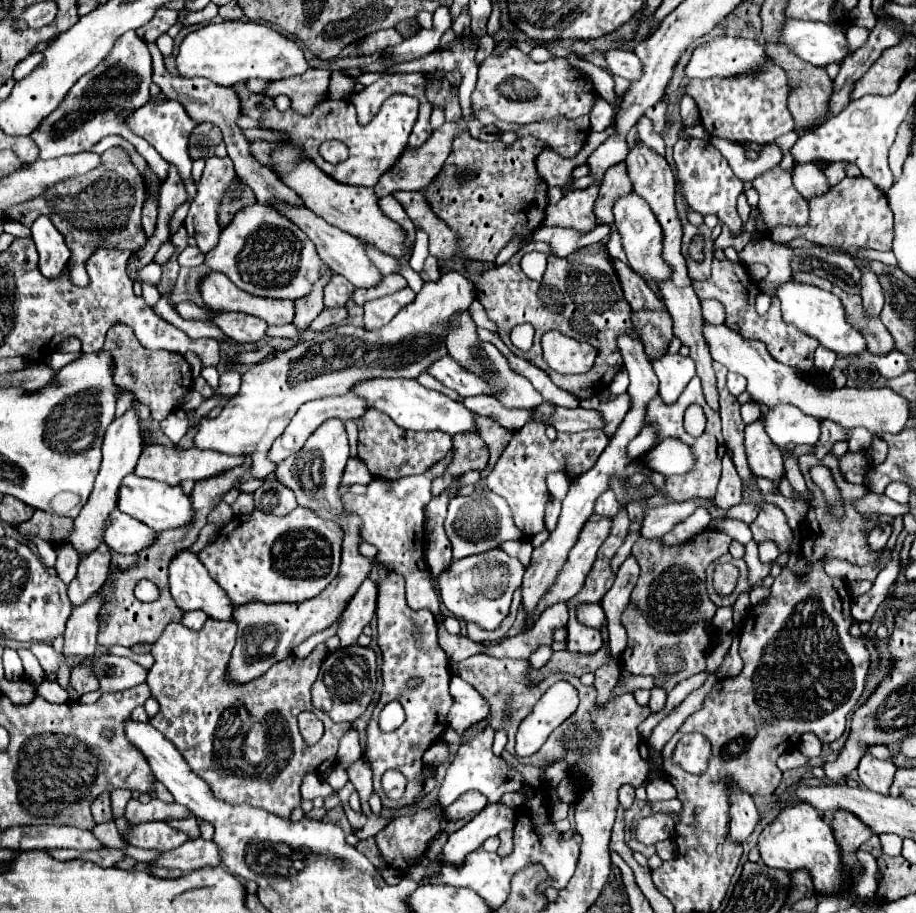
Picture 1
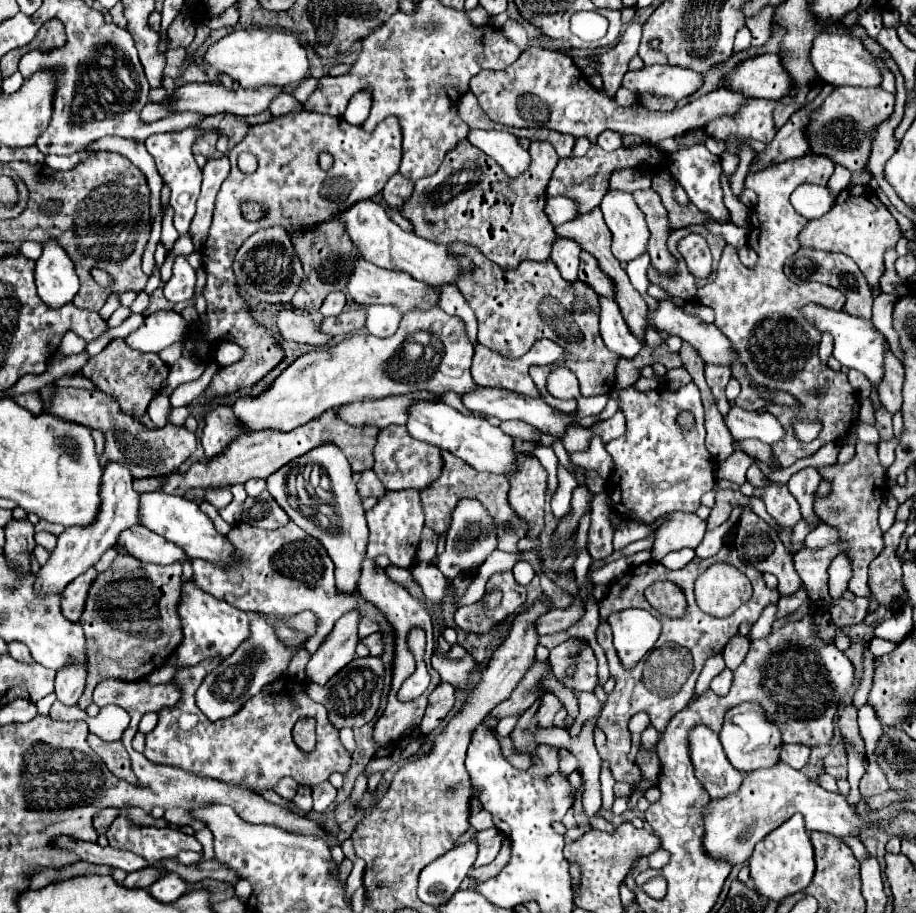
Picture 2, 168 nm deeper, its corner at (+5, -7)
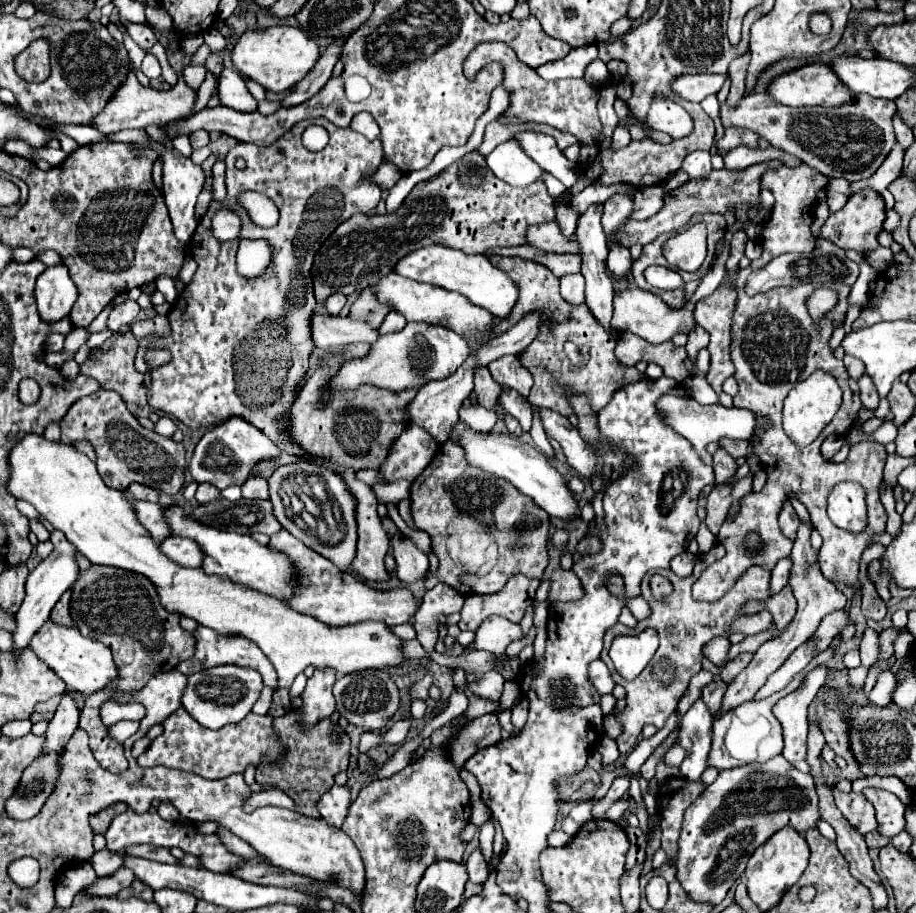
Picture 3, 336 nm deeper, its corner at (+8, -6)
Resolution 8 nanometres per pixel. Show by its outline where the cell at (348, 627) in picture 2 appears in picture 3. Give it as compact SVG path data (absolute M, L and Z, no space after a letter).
M315 671L311 679L307 679L307 687L301 693L301 731L307 731L319 723L319 719L331 717L335 709L335 699L333 699L333 683L337 681L335 671Z

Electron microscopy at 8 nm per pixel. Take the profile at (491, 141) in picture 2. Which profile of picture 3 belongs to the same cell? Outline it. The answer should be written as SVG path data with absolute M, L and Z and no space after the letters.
M511 139L495 147L495 151L489 153L487 157L489 169L503 179L505 183L513 187L527 187L535 181L543 181L547 185L547 191L553 199L565 193L563 183L559 183L555 177L547 175L533 159L529 159L521 147Z

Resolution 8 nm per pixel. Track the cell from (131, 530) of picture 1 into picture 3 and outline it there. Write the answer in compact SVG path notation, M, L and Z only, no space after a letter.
M171 537L165 539L159 549L173 559L175 563L183 567L201 567L203 565L203 551L199 551L199 545L193 539L181 539L181 537Z

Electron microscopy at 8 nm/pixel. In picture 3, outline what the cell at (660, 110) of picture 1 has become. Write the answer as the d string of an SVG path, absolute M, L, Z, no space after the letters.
M683 75L677 77L671 87L687 101L701 103L709 95L717 95L727 75Z

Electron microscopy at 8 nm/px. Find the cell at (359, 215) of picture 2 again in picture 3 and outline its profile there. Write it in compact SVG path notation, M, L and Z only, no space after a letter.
M439 245L423 247L423 249L417 249L411 255L403 257L397 263L395 273L403 275L407 279L415 279L419 283L429 283L435 287L443 287L447 291L457 291L463 297L467 297L471 303L485 307L495 317L503 317L503 319L507 319L511 315L511 311L517 303L517 297L519 297L513 279L505 271L493 267L485 255L465 255L463 251L439 247Z

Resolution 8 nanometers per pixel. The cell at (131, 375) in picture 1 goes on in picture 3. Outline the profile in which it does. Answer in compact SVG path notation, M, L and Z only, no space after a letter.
M127 331L127 333L119 335L119 339L115 339L115 343L105 353L99 353L95 357L89 357L79 369L81 369L81 373L91 375L93 379L97 379L103 389L117 391L125 403L147 405L147 397L145 395L147 395L149 387L151 387L151 377L135 371L135 365L133 365L135 353L137 353L135 335L131 335L131 331Z

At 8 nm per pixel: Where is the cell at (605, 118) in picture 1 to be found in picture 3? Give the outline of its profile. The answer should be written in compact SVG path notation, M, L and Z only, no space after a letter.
M619 123L619 125L615 127L615 133L613 133L613 149L621 149L621 147L629 145L629 141L631 141L629 131Z

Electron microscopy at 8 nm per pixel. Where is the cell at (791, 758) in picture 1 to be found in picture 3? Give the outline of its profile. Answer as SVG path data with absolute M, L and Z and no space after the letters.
M833 787L833 795L835 795L835 803L841 809L843 817L851 823L851 827L855 831L859 831L859 835L867 835L867 833L877 829L875 809L863 797L863 793L853 793L853 791L841 793L839 789Z

